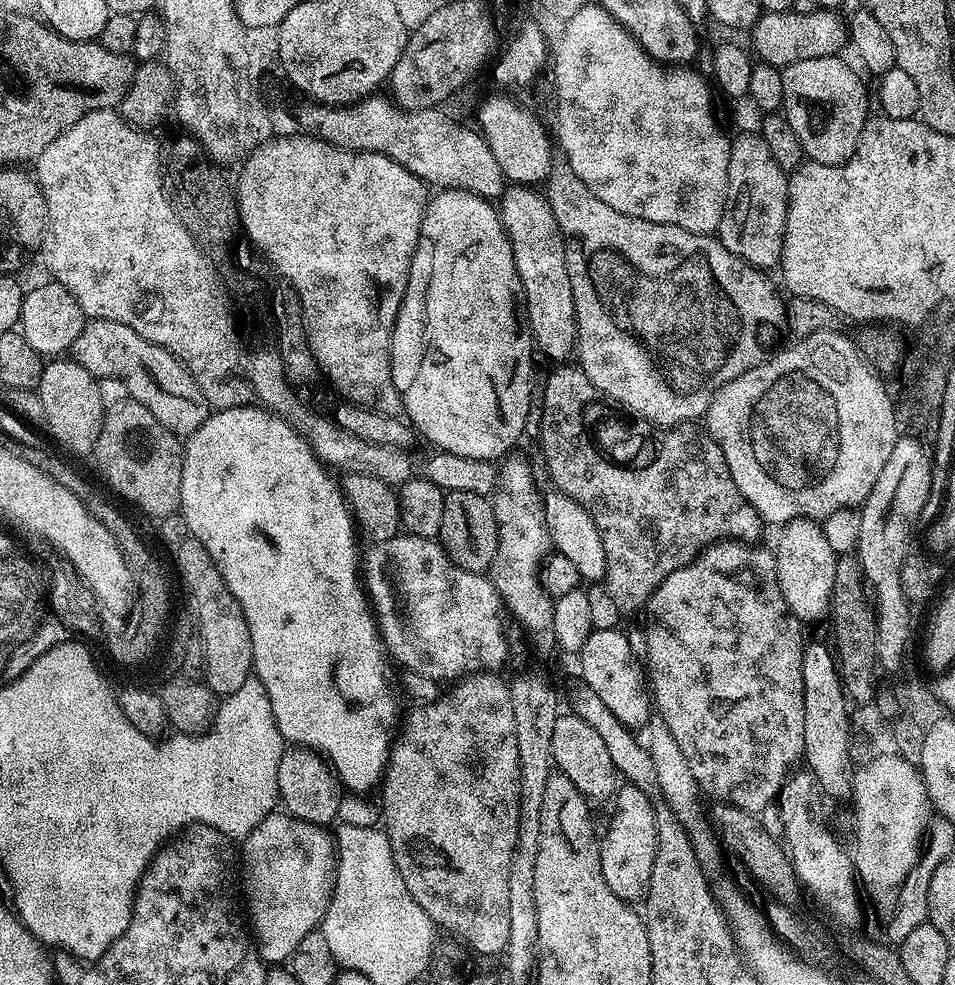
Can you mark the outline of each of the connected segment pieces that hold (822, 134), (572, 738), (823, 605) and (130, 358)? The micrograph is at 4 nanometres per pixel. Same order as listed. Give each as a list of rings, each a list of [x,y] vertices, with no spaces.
[[[839,55],[826,58],[806,58],[806,62],[794,62],[780,73],[784,91],[783,115],[790,122],[790,130],[798,134],[805,157],[814,164],[845,164],[856,153],[858,138],[864,124],[870,119],[868,92],[860,81],[861,73],[851,68]]]
[[[577,714],[557,715],[554,722],[554,742],[552,743],[552,763],[555,771],[561,776],[570,778],[574,786],[589,802],[608,800],[619,793],[622,788],[622,777],[610,758],[602,737],[589,723],[584,722]]]
[[[792,520],[779,529],[780,537],[774,543],[776,565],[778,566],[778,584],[782,586],[782,596],[786,598],[789,608],[802,622],[816,620],[827,613],[830,602],[830,590],[834,590],[834,570],[838,553],[826,542],[823,527],[813,520]]]
[[[88,320],[82,334],[74,338],[70,356],[86,366],[94,377],[122,378],[129,397],[135,403],[146,406],[146,410],[150,410],[150,414],[154,414],[154,418],[158,418],[166,430],[178,437],[192,436],[194,430],[198,430],[198,426],[202,426],[210,415],[206,394],[198,390],[198,382],[194,382],[181,360],[177,360],[161,344],[144,340],[142,334],[130,330],[130,326],[122,326],[122,322]]]

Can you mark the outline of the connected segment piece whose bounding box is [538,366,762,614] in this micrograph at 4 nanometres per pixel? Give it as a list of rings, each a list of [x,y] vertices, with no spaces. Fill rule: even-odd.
[[[560,366],[557,372],[552,372],[548,376],[548,381],[544,384],[544,405],[540,408],[540,441],[538,447],[544,452],[546,458],[546,466],[551,476],[551,483],[555,487],[576,503],[580,503],[586,511],[589,512],[590,518],[594,520],[594,525],[601,532],[602,545],[605,546],[606,568],[605,576],[602,581],[605,588],[610,590],[610,598],[614,598],[614,606],[618,606],[621,613],[628,612],[639,613],[647,604],[650,594],[654,592],[657,586],[664,581],[670,574],[674,574],[674,570],[678,570],[682,566],[686,566],[695,560],[698,553],[703,552],[709,544],[713,544],[718,540],[731,539],[742,540],[745,542],[756,542],[761,538],[760,528],[762,529],[762,521],[758,510],[754,510],[754,506],[750,506],[750,502],[746,502],[746,498],[738,490],[738,486],[734,486],[734,478],[730,478],[730,470],[726,466],[726,458],[722,454],[722,450],[717,446],[716,441],[708,435],[707,431],[700,426],[677,426],[675,428],[657,428],[656,425],[633,418],[628,423],[628,436],[626,436],[626,444],[616,444],[616,450],[622,450],[620,460],[604,446],[604,436],[600,436],[600,428],[598,422],[588,430],[588,440],[582,436],[566,436],[562,440],[562,432],[566,432],[568,428],[574,428],[576,432],[580,432],[580,410],[588,410],[582,408],[582,404],[588,398],[598,398],[601,396],[600,391],[592,387],[590,378],[586,378],[586,374],[578,366],[572,368],[564,368],[568,366]]]

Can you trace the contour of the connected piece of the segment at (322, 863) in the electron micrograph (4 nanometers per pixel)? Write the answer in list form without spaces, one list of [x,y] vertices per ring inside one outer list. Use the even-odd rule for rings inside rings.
[[[283,810],[271,812],[250,835],[244,837],[238,852],[242,865],[242,900],[246,905],[246,920],[254,941],[255,955],[268,966],[280,966],[291,961],[298,942],[306,934],[317,931],[323,925],[324,915],[332,901],[336,885],[336,849],[331,835],[319,824],[302,822]]]

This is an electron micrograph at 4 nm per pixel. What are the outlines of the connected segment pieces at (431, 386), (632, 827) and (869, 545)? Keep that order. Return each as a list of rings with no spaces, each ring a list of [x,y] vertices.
[[[457,188],[437,191],[429,199],[420,231],[426,244],[432,247],[430,259],[436,264],[432,292],[428,292],[432,356],[428,356],[420,380],[416,380],[412,392],[408,392],[408,401],[402,405],[403,415],[419,435],[421,432],[441,452],[458,454],[462,458],[499,461],[515,449],[512,447],[519,442],[532,408],[534,345],[528,328],[522,282],[514,266],[508,235],[504,233],[499,211],[489,201]]]
[[[625,783],[622,788],[624,805],[620,808],[620,820],[612,820],[608,829],[599,837],[602,874],[606,874],[606,886],[618,894],[618,898],[629,902],[639,901],[648,893],[650,870],[654,870],[654,850],[658,842],[655,829],[655,808],[652,797],[633,784]]]
[[[897,439],[890,459],[882,466],[882,474],[878,474],[878,482],[874,482],[874,490],[870,490],[858,512],[860,529],[854,555],[870,589],[876,616],[876,659],[883,671],[899,670],[912,636],[913,609],[902,590],[902,562],[910,555],[912,531],[917,531],[919,514],[930,494],[932,463],[929,453],[924,453],[916,441]]]

